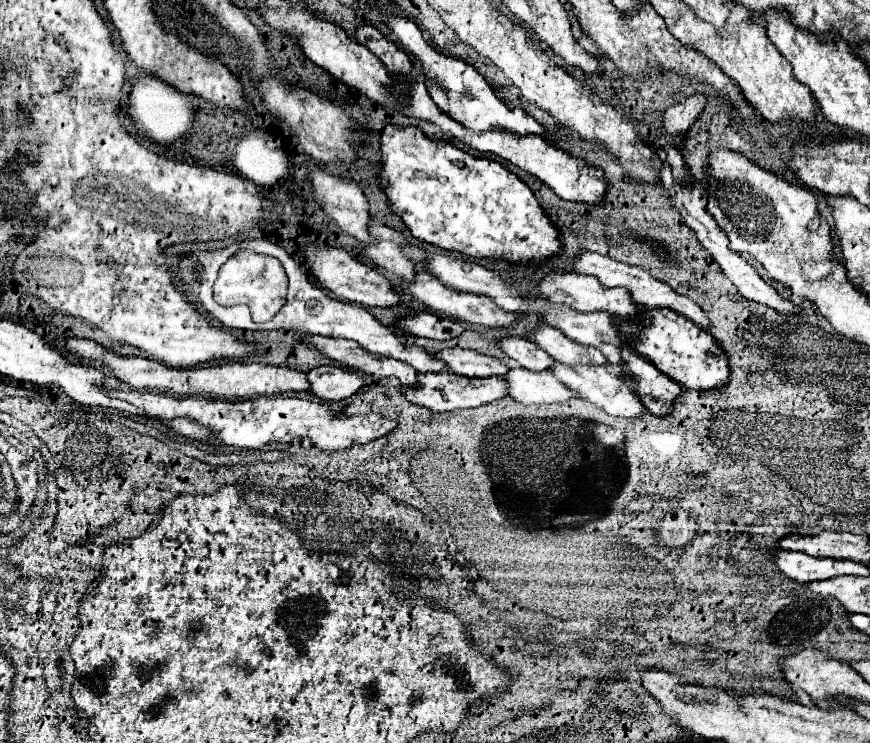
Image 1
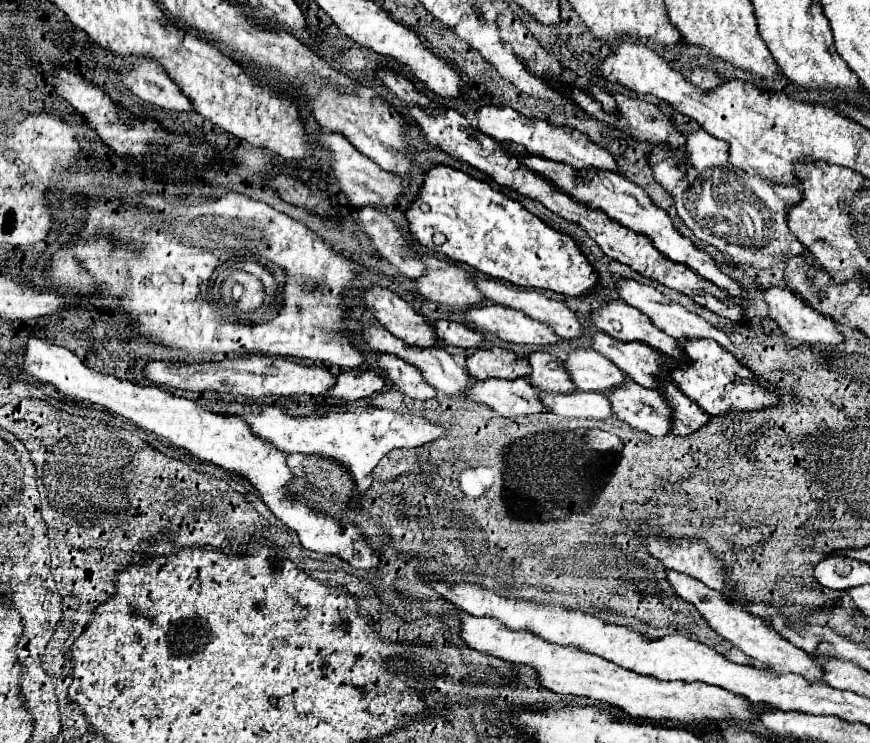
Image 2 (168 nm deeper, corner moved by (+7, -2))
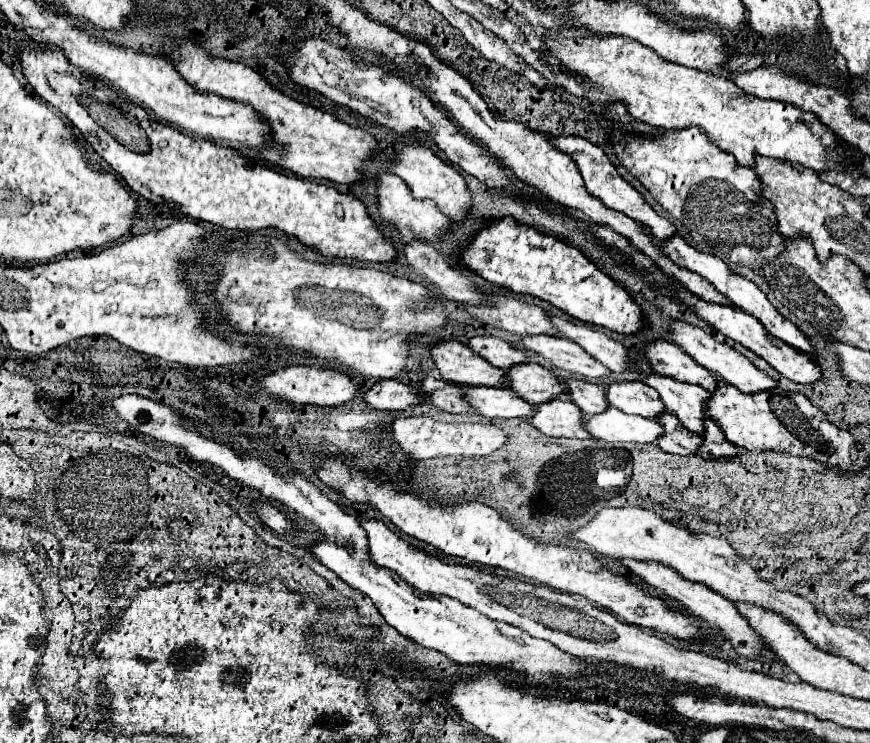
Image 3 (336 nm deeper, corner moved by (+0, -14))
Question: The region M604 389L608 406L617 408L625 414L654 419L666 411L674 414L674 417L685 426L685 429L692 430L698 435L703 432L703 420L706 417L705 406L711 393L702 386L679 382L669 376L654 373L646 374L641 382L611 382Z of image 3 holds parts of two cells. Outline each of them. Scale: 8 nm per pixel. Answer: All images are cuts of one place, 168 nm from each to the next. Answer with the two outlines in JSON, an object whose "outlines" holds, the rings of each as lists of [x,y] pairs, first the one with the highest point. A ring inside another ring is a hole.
{"outlines":[[[[656,373],[646,374],[642,382],[658,392],[666,412],[674,414],[685,429],[698,435],[702,434],[703,420],[706,417],[705,406],[711,397],[708,390]]],[[[611,382],[604,387],[608,406],[625,414],[654,419],[666,411],[656,390],[644,382]]]]}

